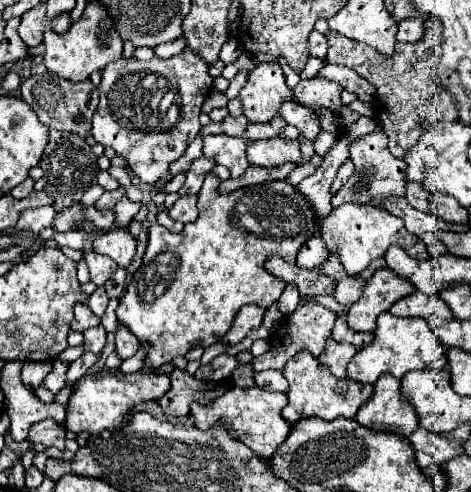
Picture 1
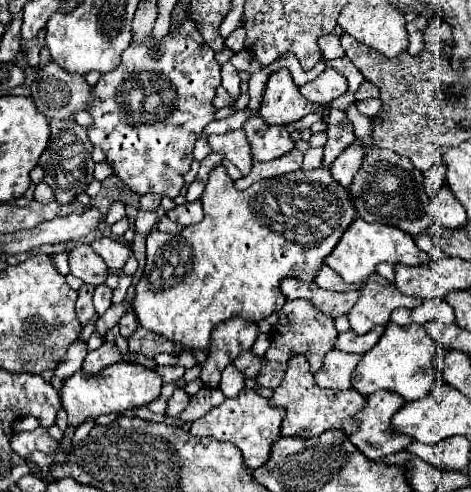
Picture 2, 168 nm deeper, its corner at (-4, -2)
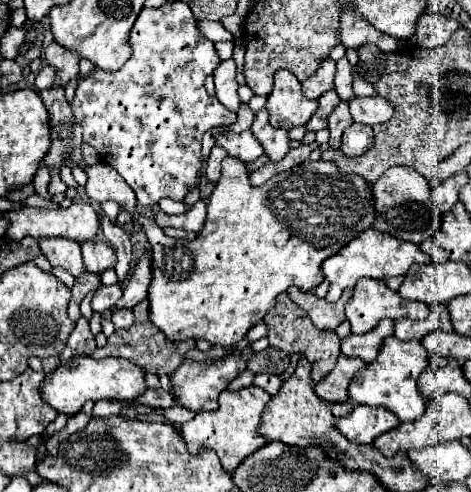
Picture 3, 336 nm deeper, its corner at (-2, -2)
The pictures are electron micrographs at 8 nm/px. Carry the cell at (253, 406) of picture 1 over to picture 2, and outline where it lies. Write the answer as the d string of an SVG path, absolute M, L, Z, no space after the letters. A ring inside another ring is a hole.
M244 388L236 398L226 398L220 406L214 406L202 418L190 424L192 436L210 436L220 442L232 442L242 452L246 468L254 470L270 458L270 448L280 436L280 424L284 418L284 408L274 408L266 398L256 394L254 390Z

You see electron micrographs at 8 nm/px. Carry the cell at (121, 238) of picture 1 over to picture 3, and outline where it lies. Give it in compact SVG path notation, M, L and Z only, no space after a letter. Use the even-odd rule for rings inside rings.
M94 240L82 242L82 258L86 268L96 274L114 268L116 264L116 252L106 242L94 242Z

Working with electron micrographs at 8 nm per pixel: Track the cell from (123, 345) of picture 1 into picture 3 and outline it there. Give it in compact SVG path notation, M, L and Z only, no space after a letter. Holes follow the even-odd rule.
M120 310L116 316L112 316L112 322L116 328L130 328L134 324L134 314L132 310Z

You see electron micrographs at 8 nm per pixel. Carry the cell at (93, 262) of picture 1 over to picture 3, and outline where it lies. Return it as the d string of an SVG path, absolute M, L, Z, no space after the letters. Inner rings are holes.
M68 238L40 240L40 250L54 268L62 268L62 270L70 272L74 278L88 272L86 264L82 260L80 242L76 242L76 240L68 240Z

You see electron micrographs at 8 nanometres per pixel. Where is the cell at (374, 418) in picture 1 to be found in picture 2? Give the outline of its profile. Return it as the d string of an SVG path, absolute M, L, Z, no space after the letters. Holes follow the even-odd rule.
M376 392L366 398L366 408L354 416L358 430L350 436L350 442L366 454L370 460L378 460L392 452L408 448L410 436L398 436L390 430L390 418L404 406L404 400L392 392Z

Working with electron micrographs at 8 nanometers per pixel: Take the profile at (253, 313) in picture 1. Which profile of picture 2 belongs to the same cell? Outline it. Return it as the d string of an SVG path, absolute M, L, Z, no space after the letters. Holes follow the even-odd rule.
M232 318L218 324L212 332L212 344L208 350L208 360L202 364L200 380L204 388L218 388L222 370L232 364L242 352L250 350L258 336L254 322L244 322L242 318Z

